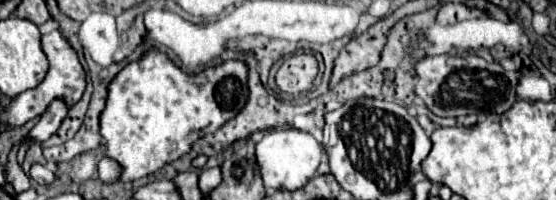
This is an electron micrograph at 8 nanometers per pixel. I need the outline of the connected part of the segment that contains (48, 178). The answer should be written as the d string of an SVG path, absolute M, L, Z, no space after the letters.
M33 164L31 166L31 174L29 174L37 184L51 184L53 182L53 172L47 168L47 166L43 166L43 164Z

